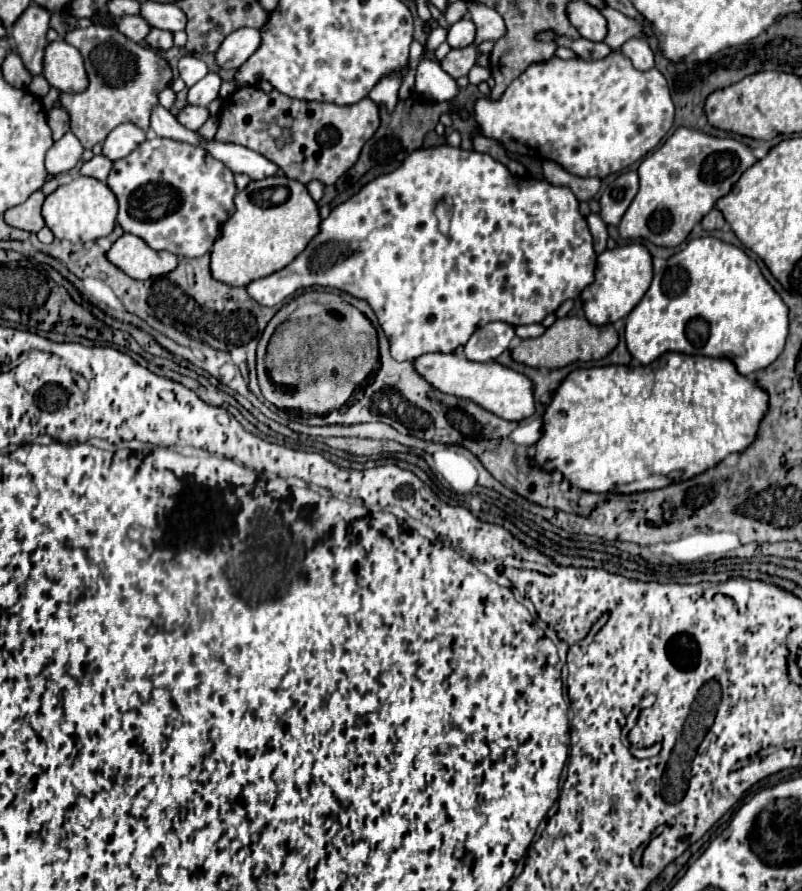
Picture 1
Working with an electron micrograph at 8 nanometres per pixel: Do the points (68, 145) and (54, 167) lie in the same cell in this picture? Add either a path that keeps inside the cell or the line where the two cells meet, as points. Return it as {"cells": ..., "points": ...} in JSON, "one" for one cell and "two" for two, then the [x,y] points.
{"cells":"one","points":[[56,156]]}

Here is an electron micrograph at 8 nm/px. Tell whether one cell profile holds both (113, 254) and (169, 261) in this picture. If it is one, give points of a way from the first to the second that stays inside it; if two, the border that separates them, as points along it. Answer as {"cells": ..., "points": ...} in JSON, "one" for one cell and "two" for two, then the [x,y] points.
{"cells":"one","points":[[165,262]]}

